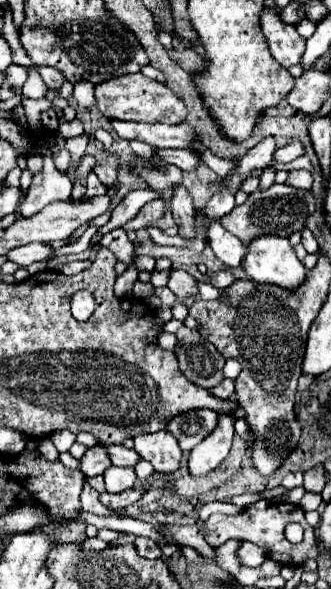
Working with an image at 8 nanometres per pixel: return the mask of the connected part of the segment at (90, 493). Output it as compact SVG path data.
M84 480L84 488L82 488L82 510L86 512L92 512L92 514L98 514L98 516L116 516L116 518L126 518L126 514L120 514L120 512L114 512L114 510L108 510L102 506L100 502L100 494Z

